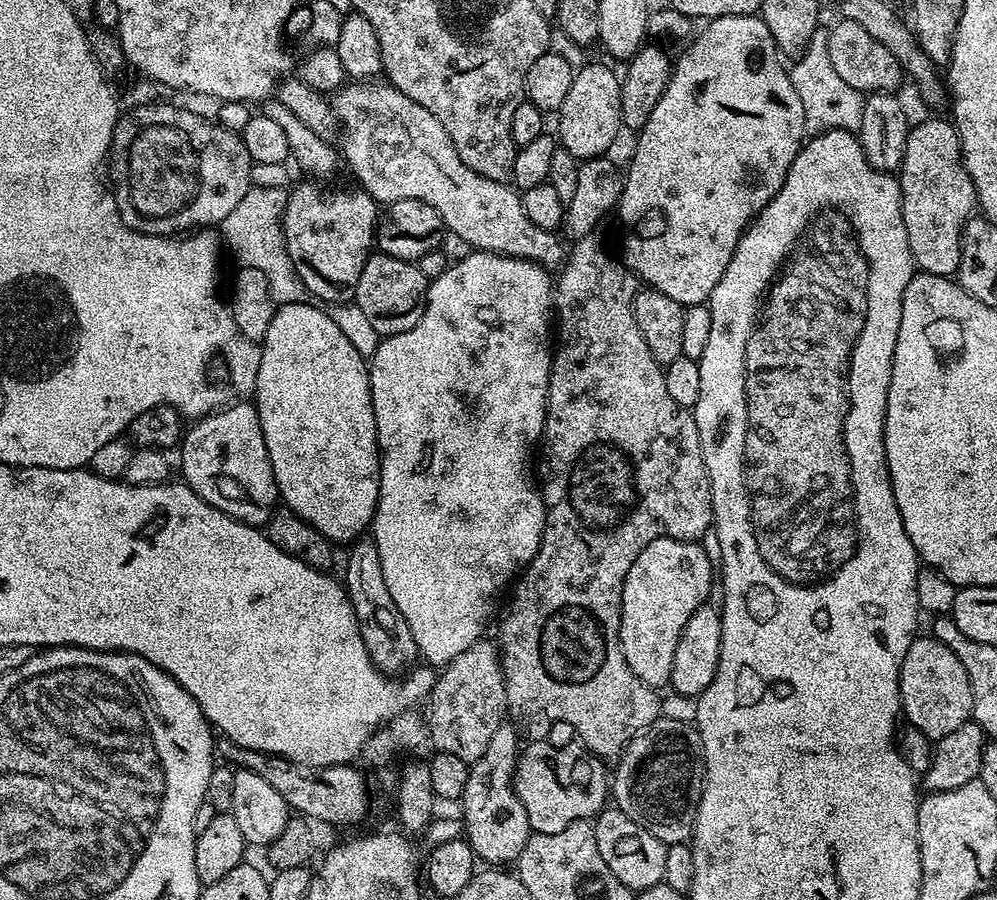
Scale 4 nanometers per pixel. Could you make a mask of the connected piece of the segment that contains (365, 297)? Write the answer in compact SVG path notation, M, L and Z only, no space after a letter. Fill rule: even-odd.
M376 252L369 255L366 266L359 275L353 301L366 315L378 335L392 336L394 333L404 333L412 329L420 320L429 283L417 263Z

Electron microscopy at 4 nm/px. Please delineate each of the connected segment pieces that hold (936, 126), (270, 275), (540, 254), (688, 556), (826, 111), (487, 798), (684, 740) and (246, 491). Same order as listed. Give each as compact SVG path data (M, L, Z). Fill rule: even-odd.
M951 119L924 120L908 130L905 154L898 169L902 222L906 222L906 238L910 242L913 265L919 271L935 276L955 277L960 271L960 239L968 221L978 208L976 187L964 165L958 130Z
M253 185L242 201L223 219L218 230L225 247L234 254L238 264L262 270L269 284L269 294L275 305L299 304L307 299L305 284L298 278L285 248L282 217L289 191L278 186Z
M366 80L347 83L337 89L330 100L336 119L340 123L342 133L340 152L343 161L347 168L349 166L357 179L355 180L357 185L364 189L364 192L370 194L382 206L389 206L402 200L428 204L441 216L443 227L466 242L467 247L471 249L529 260L545 270L556 270L563 265L566 248L560 245L561 237L555 231L534 226L534 222L526 218L526 210L520 201L521 193L515 187L470 170L462 162L454 142L450 139L450 134L446 133L442 122L434 117L434 114L392 85L386 82L376 84L378 83Z
M659 536L646 546L646 550L642 550L642 554L638 554L638 558L634 558L634 566L630 566L630 574L626 574L620 603L620 645L630 670L634 670L636 677L644 684L664 686L669 683L675 647L683 627L690 616L706 604L709 599L707 596L712 592L712 584L714 588L714 560L708 557L702 545L694 540Z
M817 30L810 38L804 53L791 65L790 75L794 82L794 90L798 90L798 98L802 98L804 126L809 133L826 132L829 128L847 128L856 130L862 122L862 110L865 93L854 90L837 74L830 63L828 49L828 32Z
M501 722L486 745L486 754L470 765L462 804L462 832L477 861L488 866L508 866L520 859L529 836L533 835L526 810L512 788L516 757L522 751L522 740L516 737L508 722ZM509 863L509 864L508 864Z
M655 720L625 744L615 764L610 776L615 807L664 845L687 845L704 789L704 748L695 727L680 720Z
M248 402L222 408L199 417L193 423L196 425L193 428L191 425L183 433L178 445L178 472L184 475L181 476L183 483L210 506L230 514L243 524L267 525L278 507L278 493L256 405Z

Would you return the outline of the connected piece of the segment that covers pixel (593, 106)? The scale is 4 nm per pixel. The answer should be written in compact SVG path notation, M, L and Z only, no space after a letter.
M585 63L575 69L566 102L558 110L560 116L559 147L564 148L579 162L605 155L608 147L622 132L620 123L620 81L604 64Z

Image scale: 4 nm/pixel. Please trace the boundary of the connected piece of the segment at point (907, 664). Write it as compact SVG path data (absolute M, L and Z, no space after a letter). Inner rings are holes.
M928 634L922 636L913 639L900 667L900 706L903 719L908 719L922 735L929 736L929 741L935 742L946 738L946 734L958 730L958 726L967 724L973 719L971 684L962 662L943 639L933 638Z

